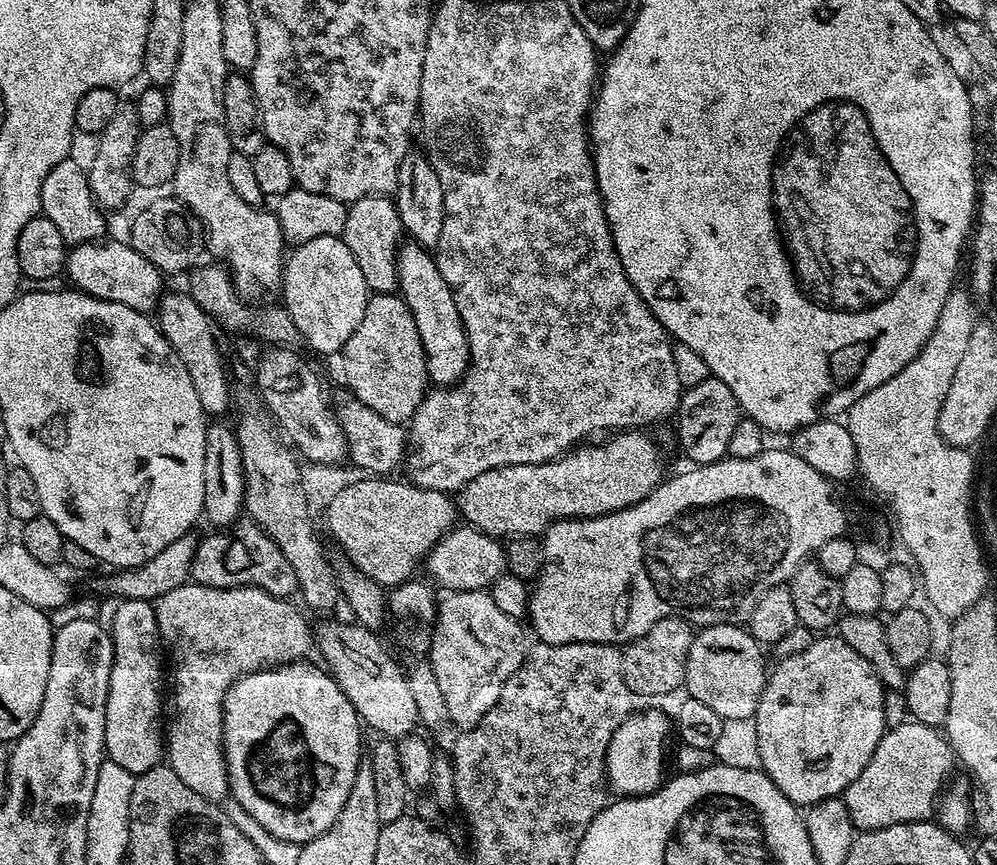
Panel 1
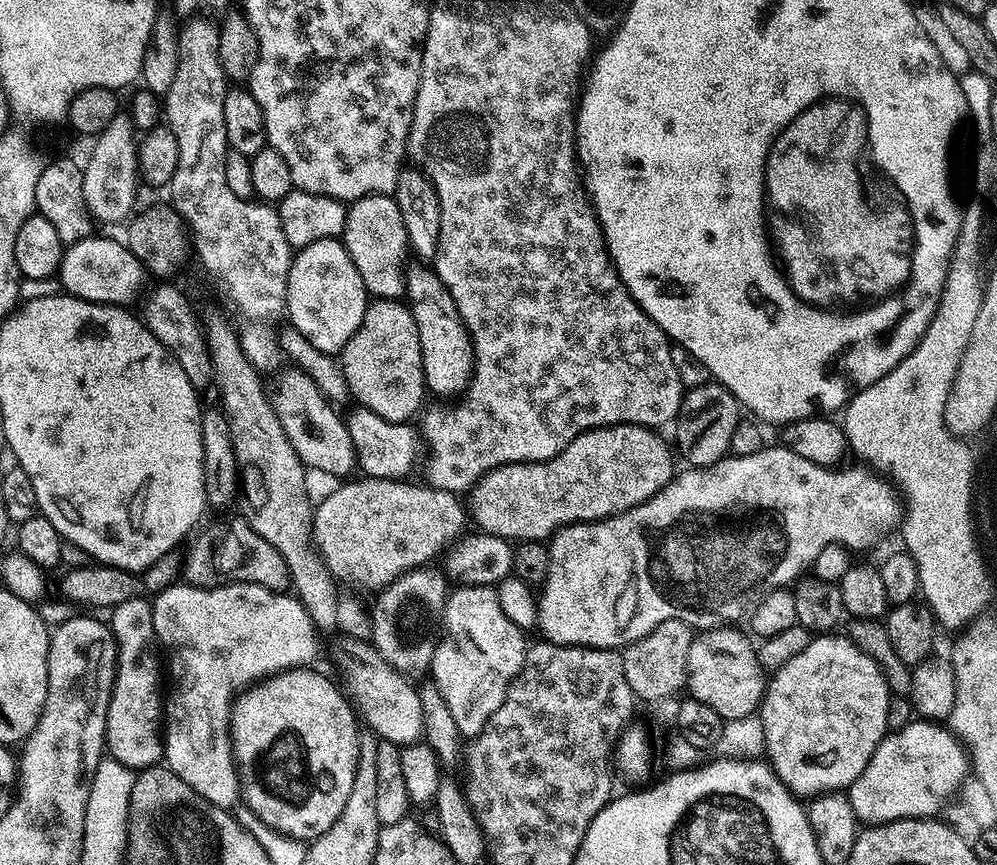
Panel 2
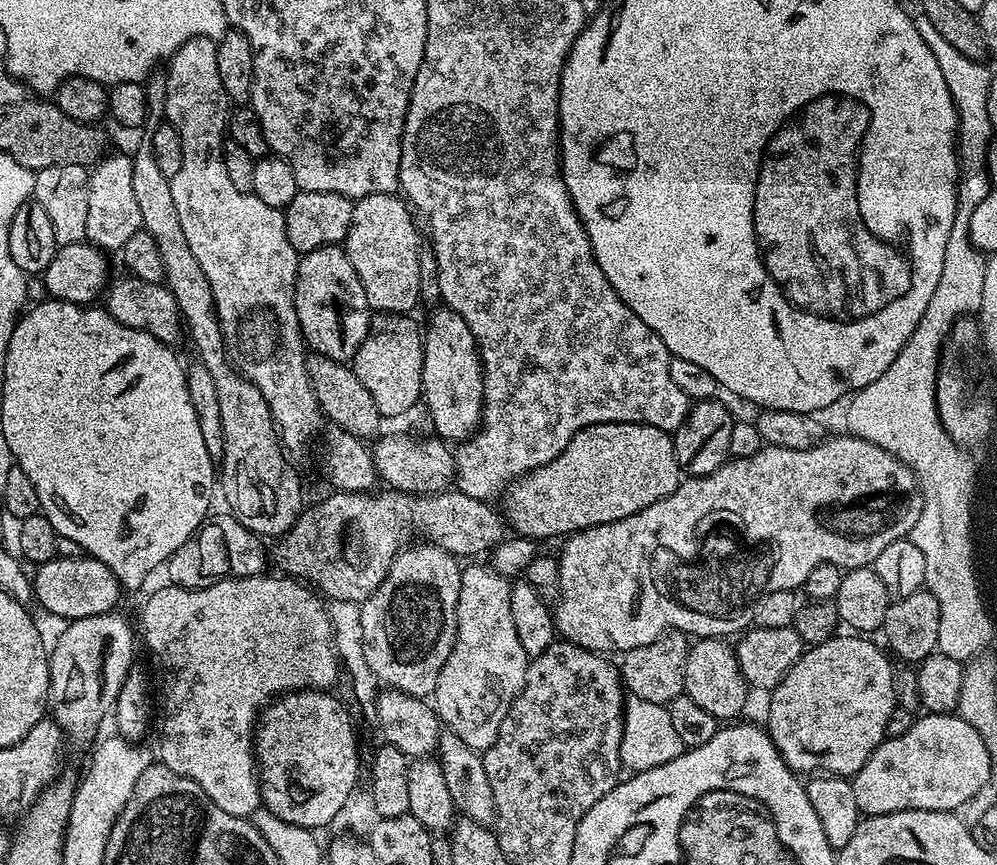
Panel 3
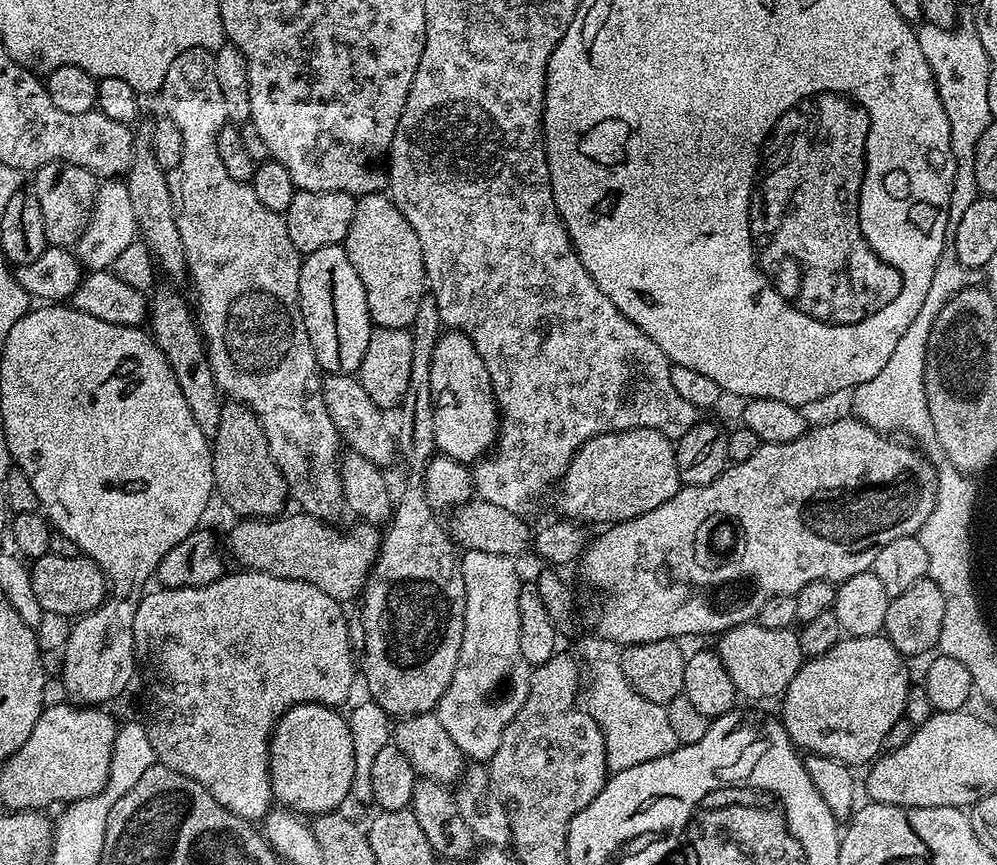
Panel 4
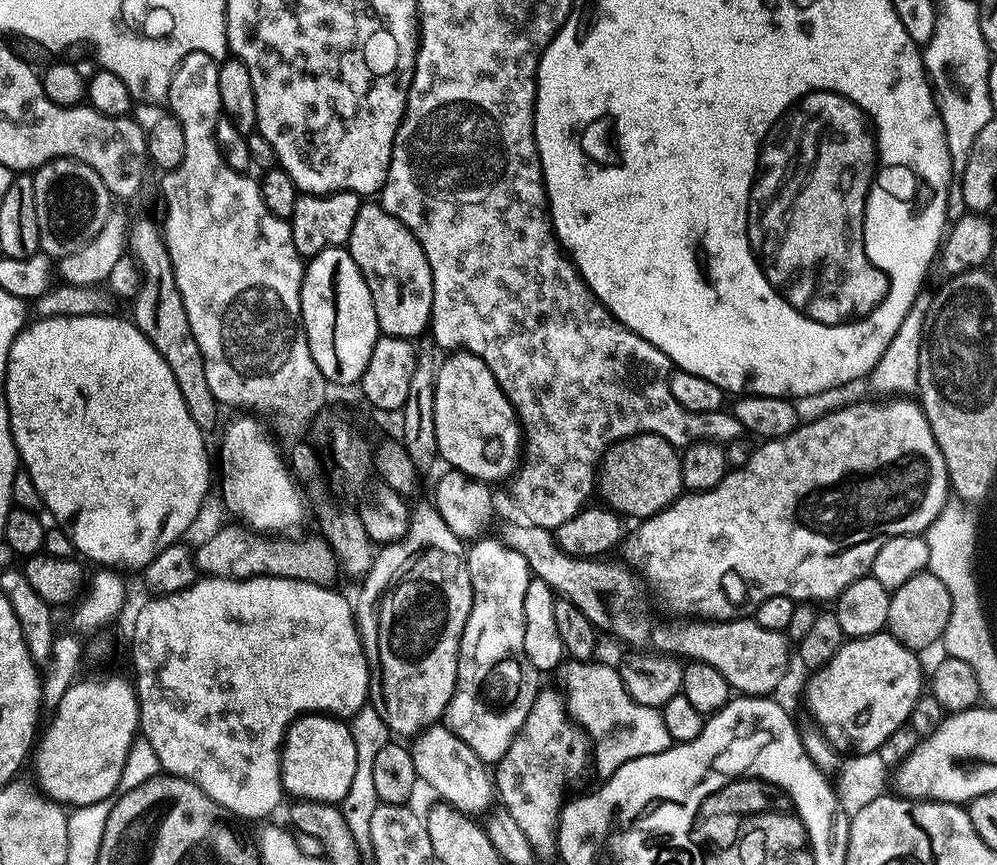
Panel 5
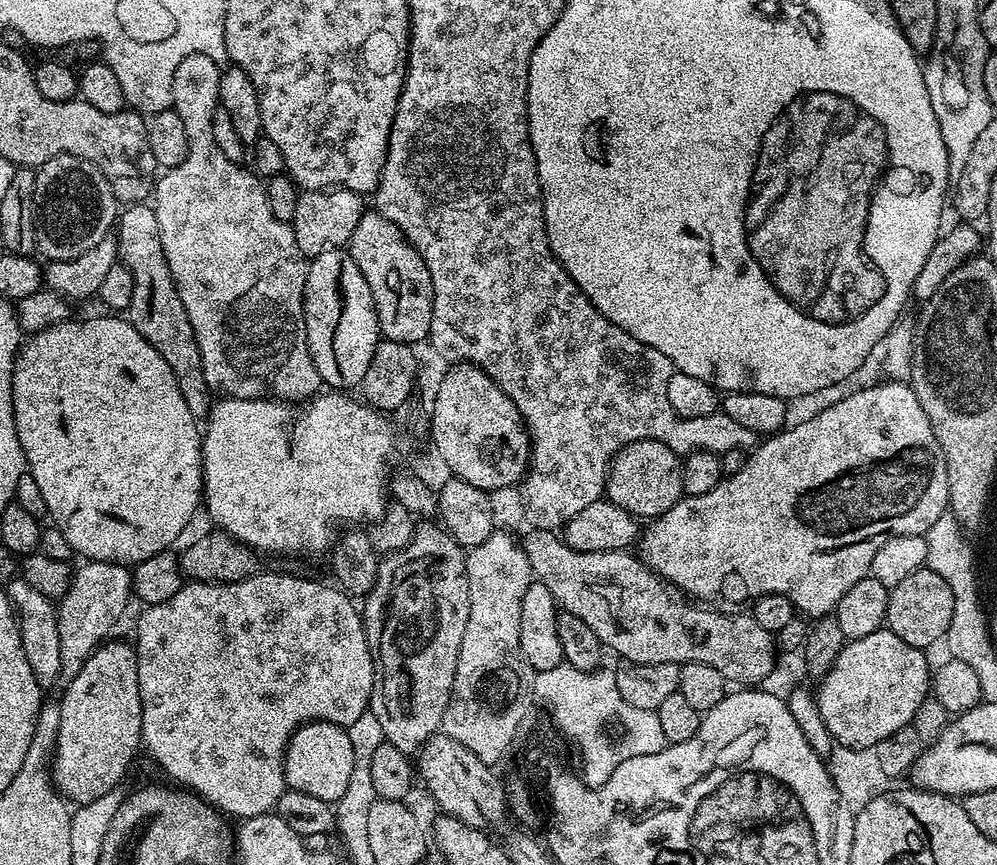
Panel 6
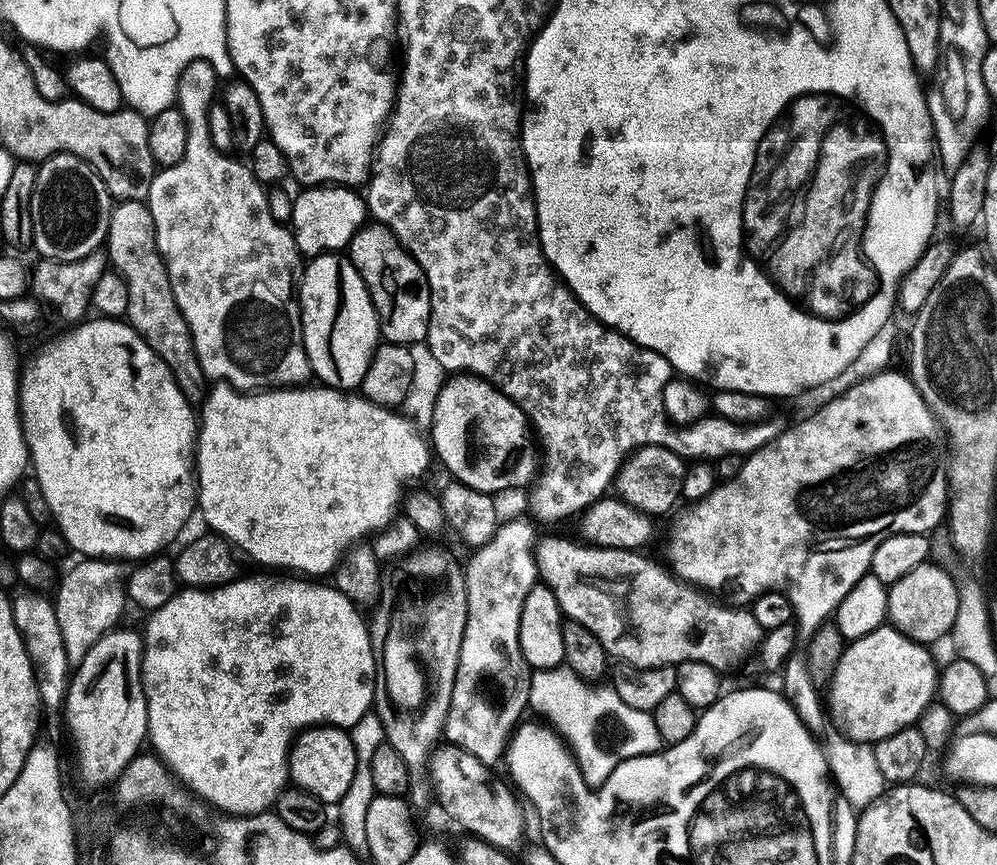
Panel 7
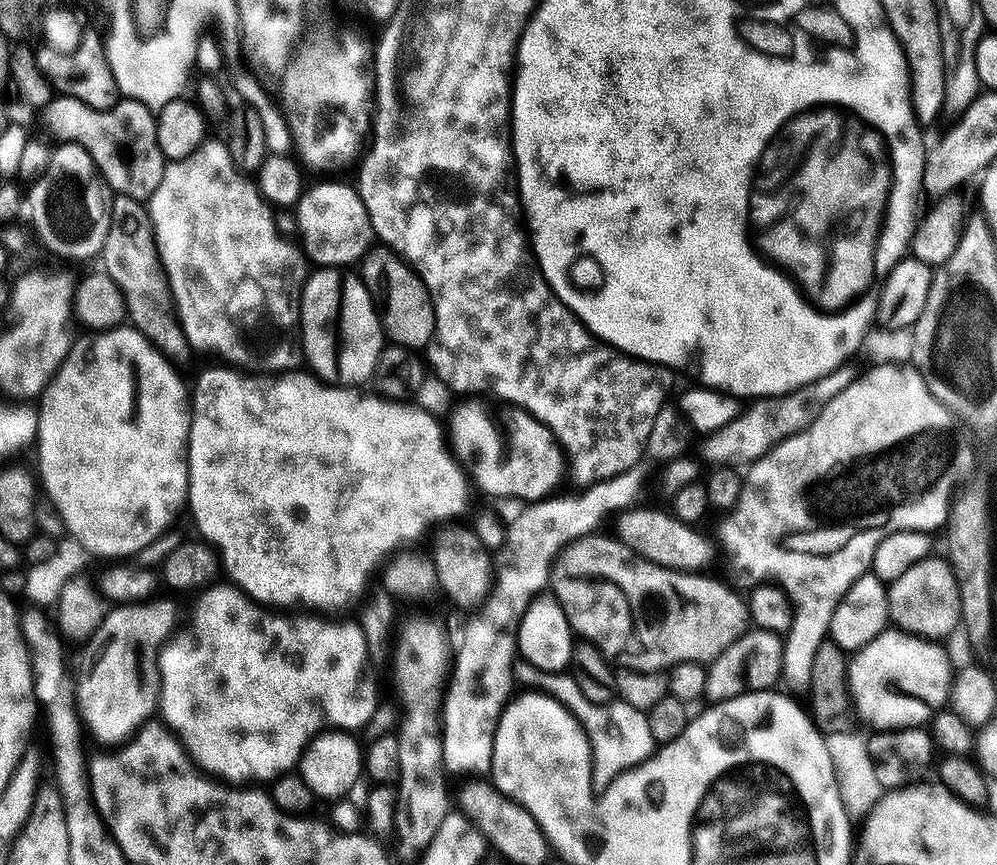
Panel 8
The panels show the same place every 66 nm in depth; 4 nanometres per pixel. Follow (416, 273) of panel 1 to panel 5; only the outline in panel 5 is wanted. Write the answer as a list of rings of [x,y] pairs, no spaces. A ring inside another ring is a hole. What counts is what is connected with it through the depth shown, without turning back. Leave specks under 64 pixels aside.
[[[452,350],[443,357],[434,390],[434,434],[437,436],[439,459],[445,460],[449,469],[472,476],[475,480],[493,482],[504,477],[507,479],[518,467],[522,433],[516,411],[498,386],[490,366],[486,366],[484,359],[473,352]]]

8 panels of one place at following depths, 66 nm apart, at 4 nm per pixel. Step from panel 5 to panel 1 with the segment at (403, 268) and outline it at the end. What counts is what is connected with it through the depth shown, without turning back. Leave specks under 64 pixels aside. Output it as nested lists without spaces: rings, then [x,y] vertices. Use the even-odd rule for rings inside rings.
[[[391,195],[363,196],[348,204],[342,238],[346,246],[350,246],[350,254],[354,254],[354,262],[358,262],[358,267],[362,269],[362,278],[366,278],[369,293],[397,291],[396,254],[398,241],[401,239],[399,236],[402,236],[399,210]]]

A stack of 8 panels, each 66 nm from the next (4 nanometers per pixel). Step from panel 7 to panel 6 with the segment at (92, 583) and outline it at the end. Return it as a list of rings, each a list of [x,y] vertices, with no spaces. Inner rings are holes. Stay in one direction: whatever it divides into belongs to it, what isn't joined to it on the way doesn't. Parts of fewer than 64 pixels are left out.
[[[85,561],[72,573],[66,594],[57,603],[60,644],[60,675],[63,683],[78,676],[78,671],[98,648],[105,636],[125,612],[131,599],[131,571],[115,561]]]

